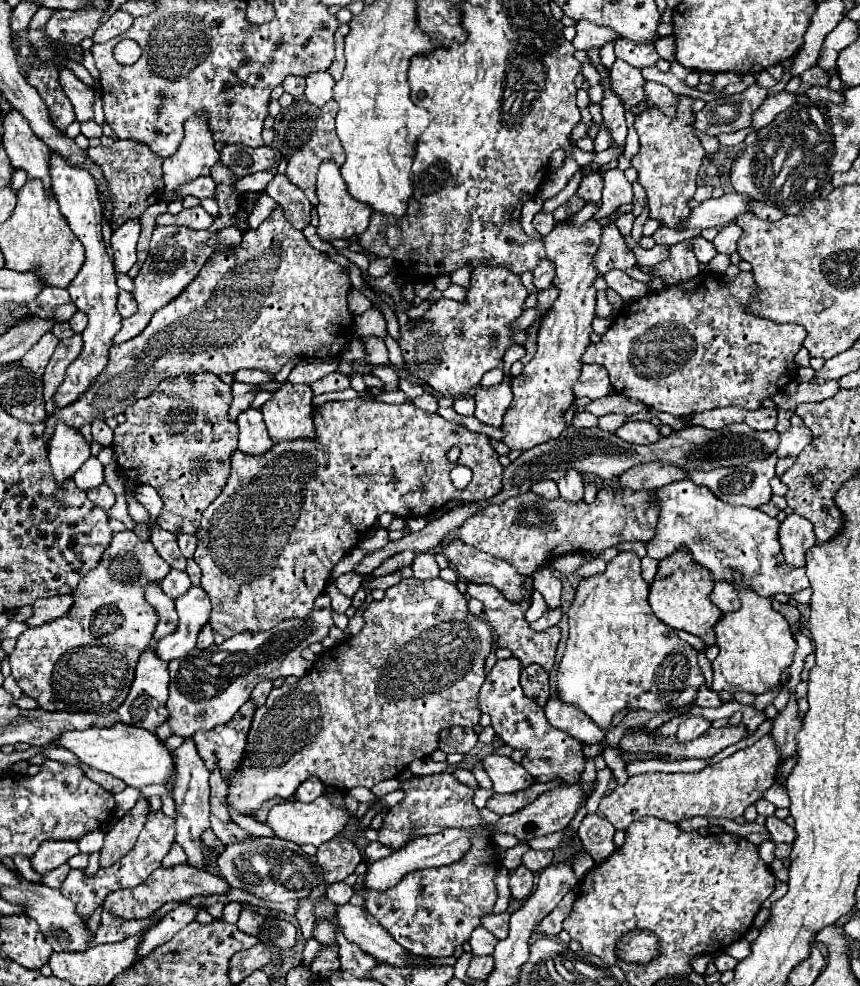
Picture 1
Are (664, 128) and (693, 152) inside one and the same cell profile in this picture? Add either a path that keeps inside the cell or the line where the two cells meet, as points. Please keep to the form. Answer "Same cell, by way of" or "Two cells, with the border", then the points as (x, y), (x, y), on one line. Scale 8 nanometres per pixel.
Same cell, by way of (679, 140)

